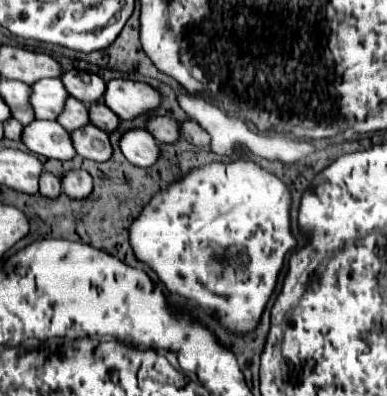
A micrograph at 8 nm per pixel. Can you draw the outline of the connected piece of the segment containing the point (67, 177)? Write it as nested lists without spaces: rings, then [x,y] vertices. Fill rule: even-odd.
[[[72,169],[62,175],[62,191],[72,199],[82,199],[92,193],[92,177],[84,169]]]

